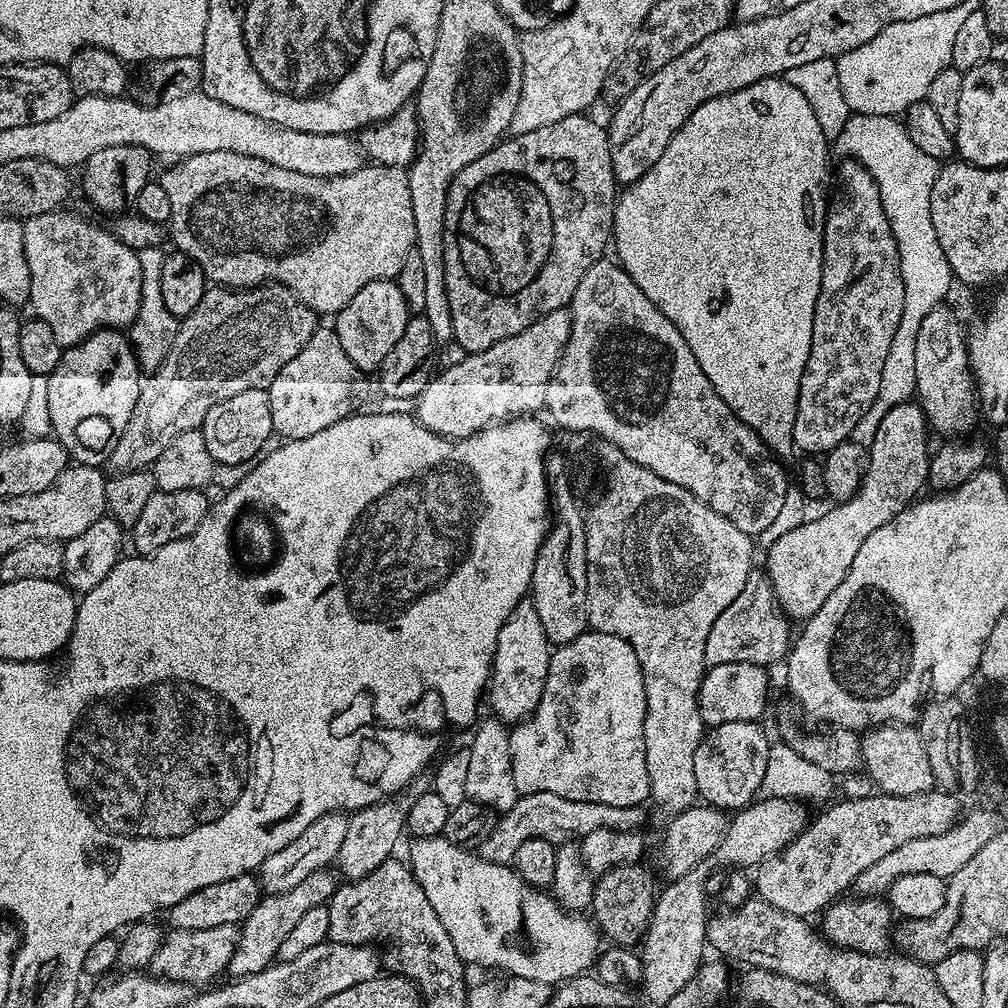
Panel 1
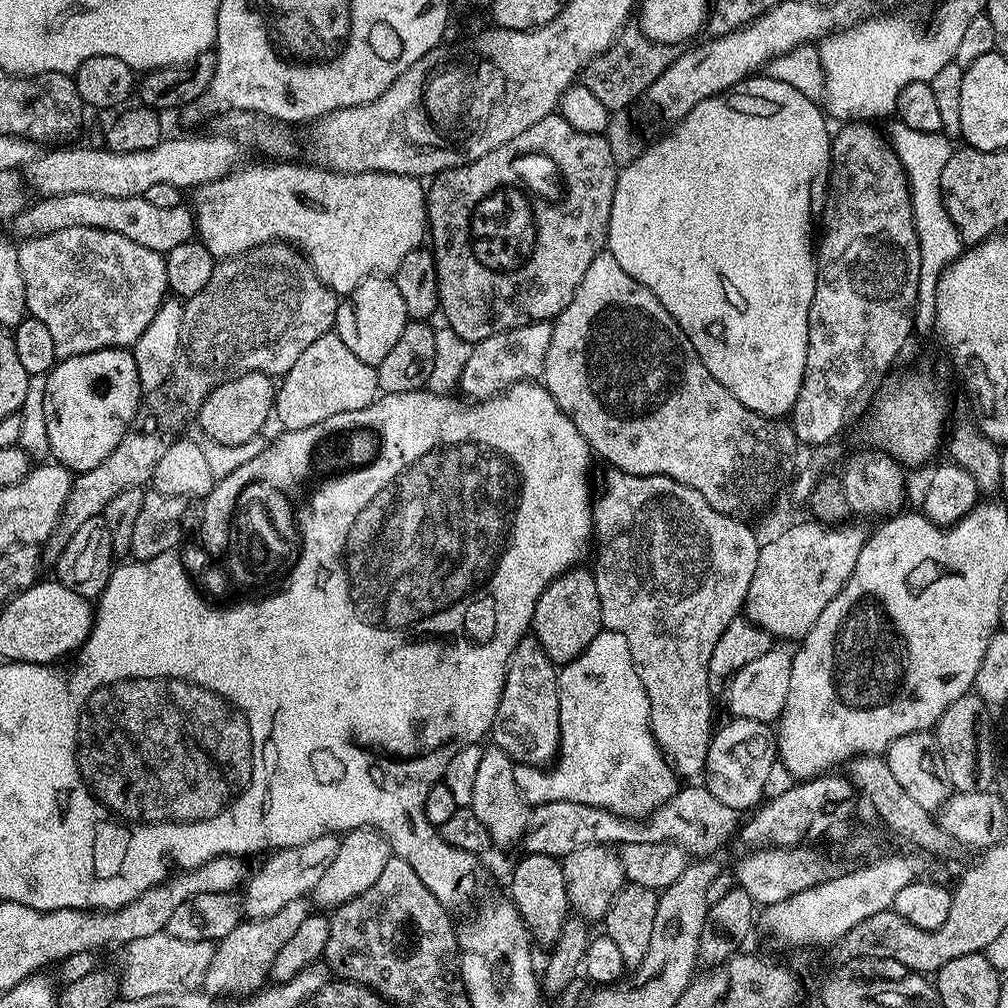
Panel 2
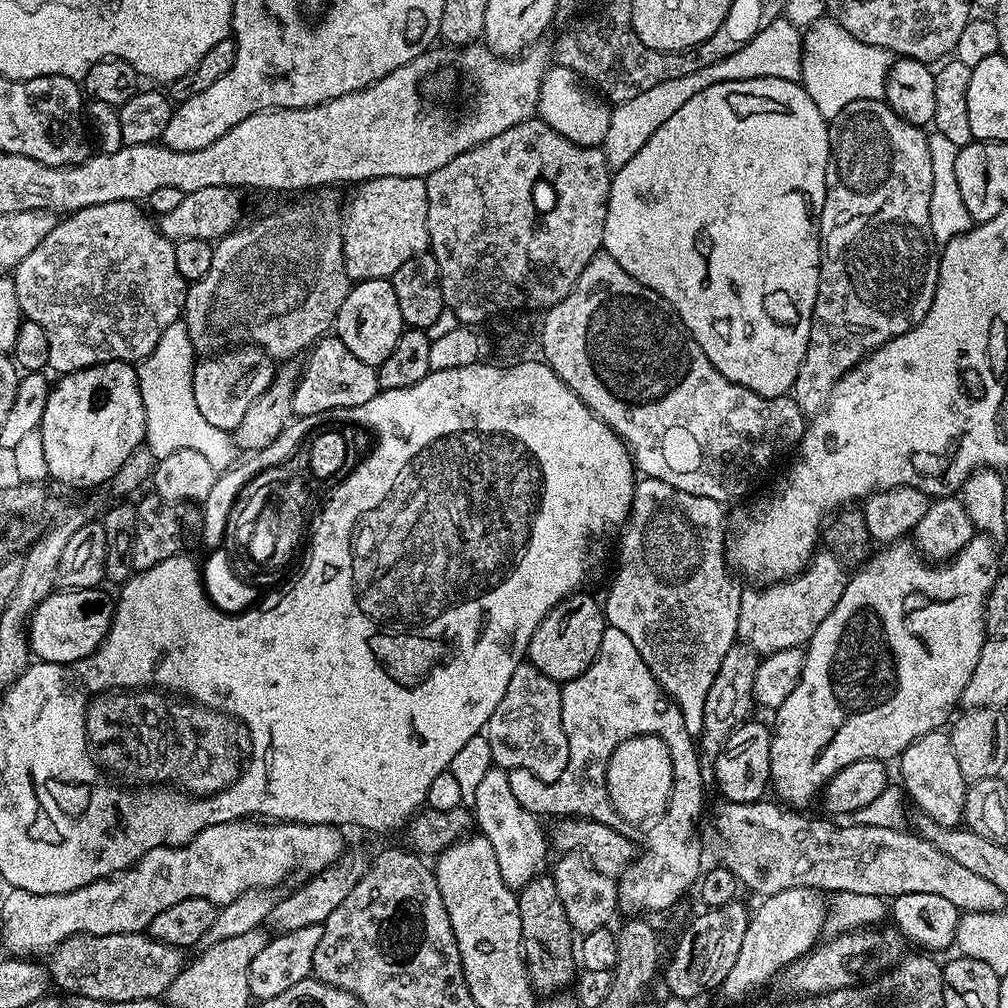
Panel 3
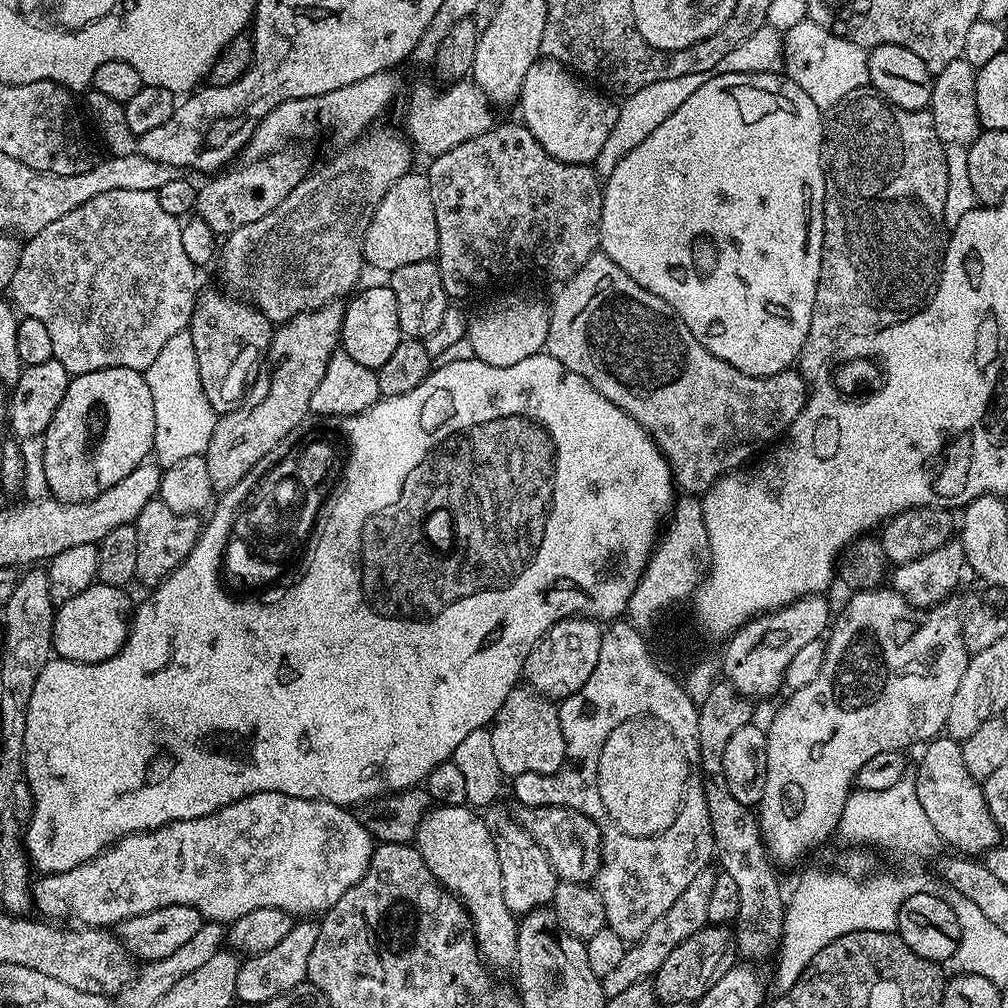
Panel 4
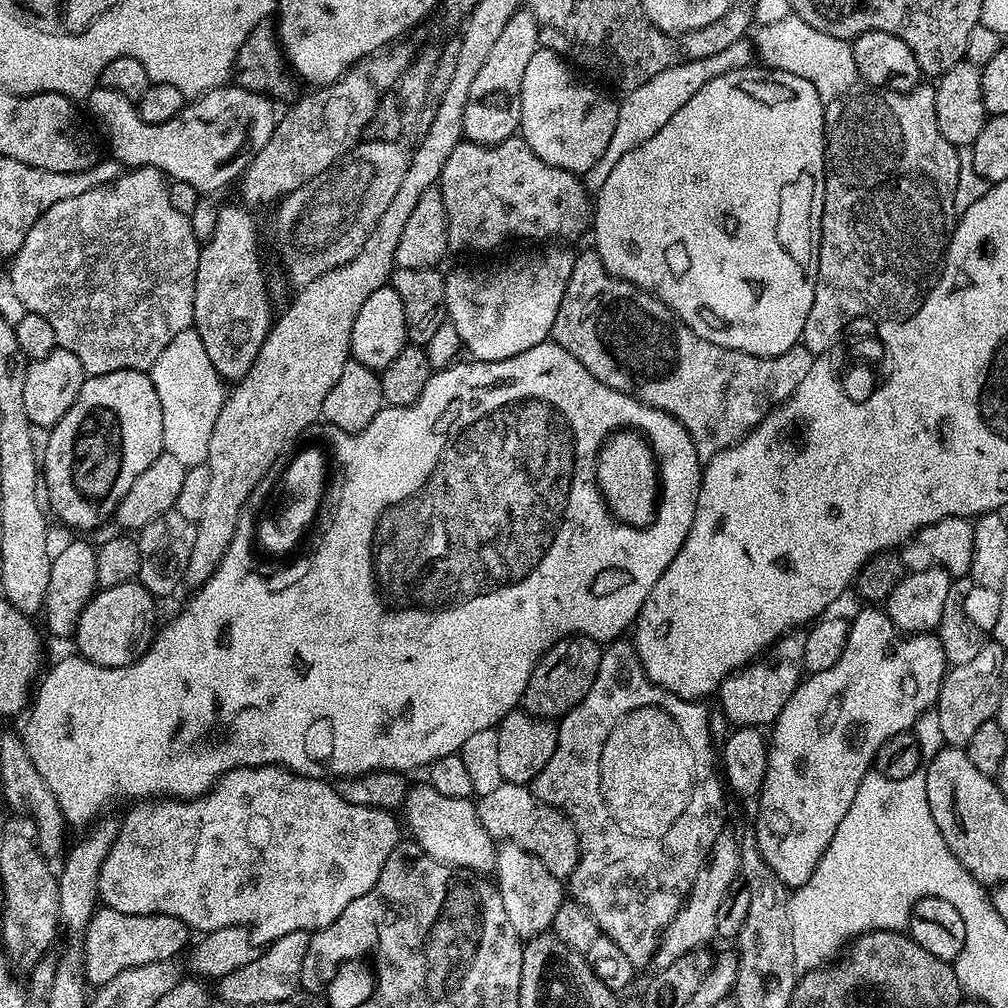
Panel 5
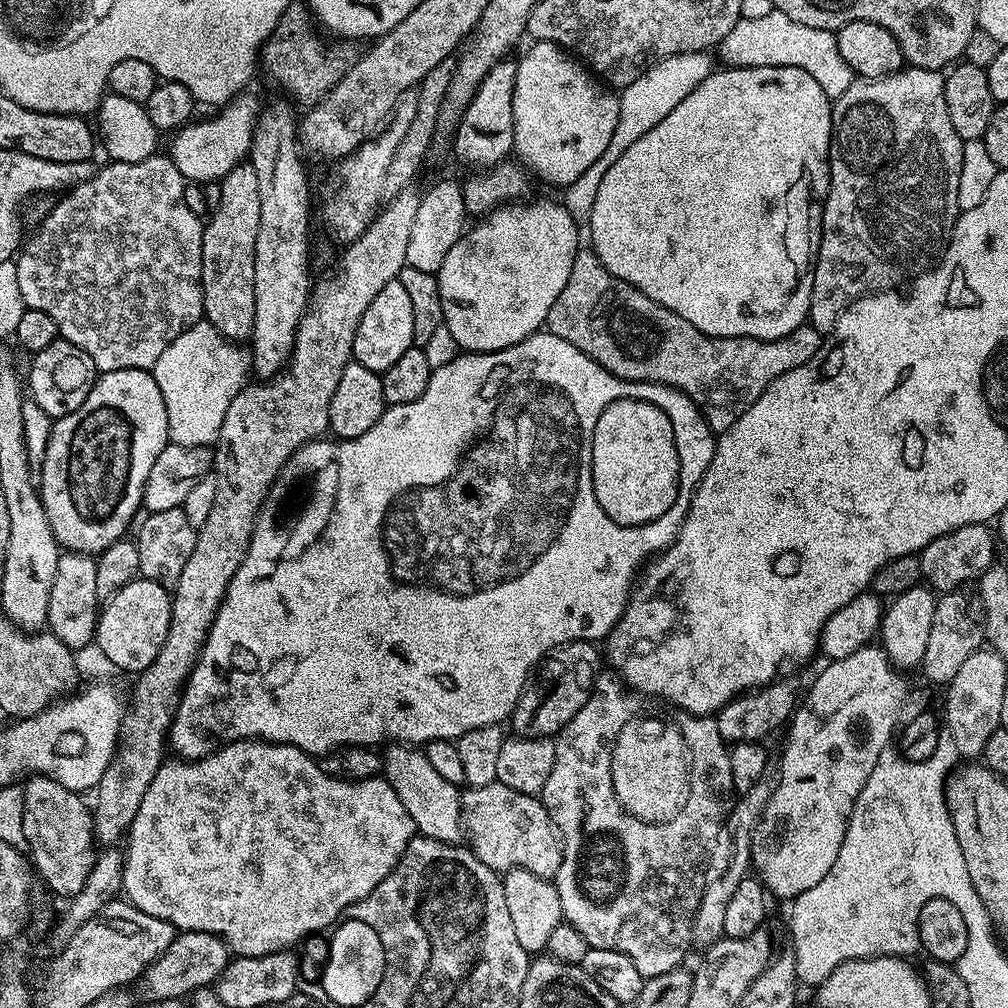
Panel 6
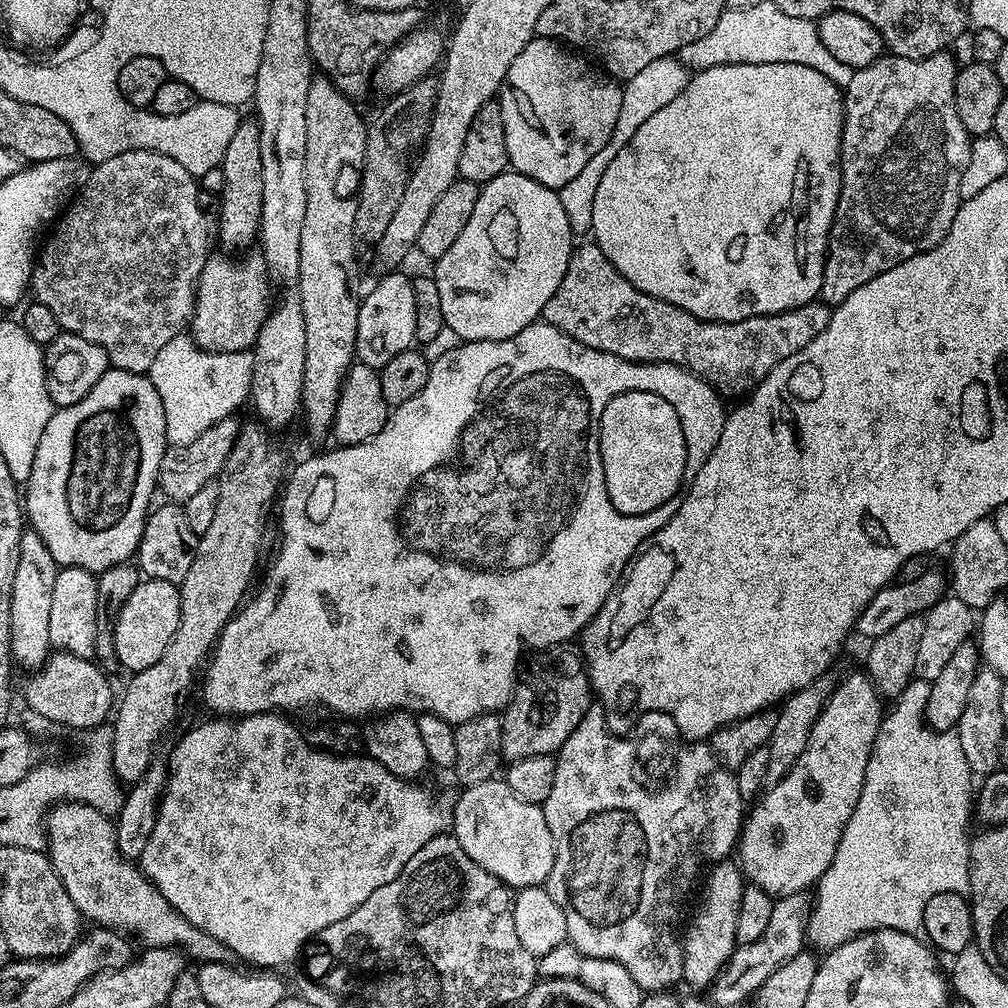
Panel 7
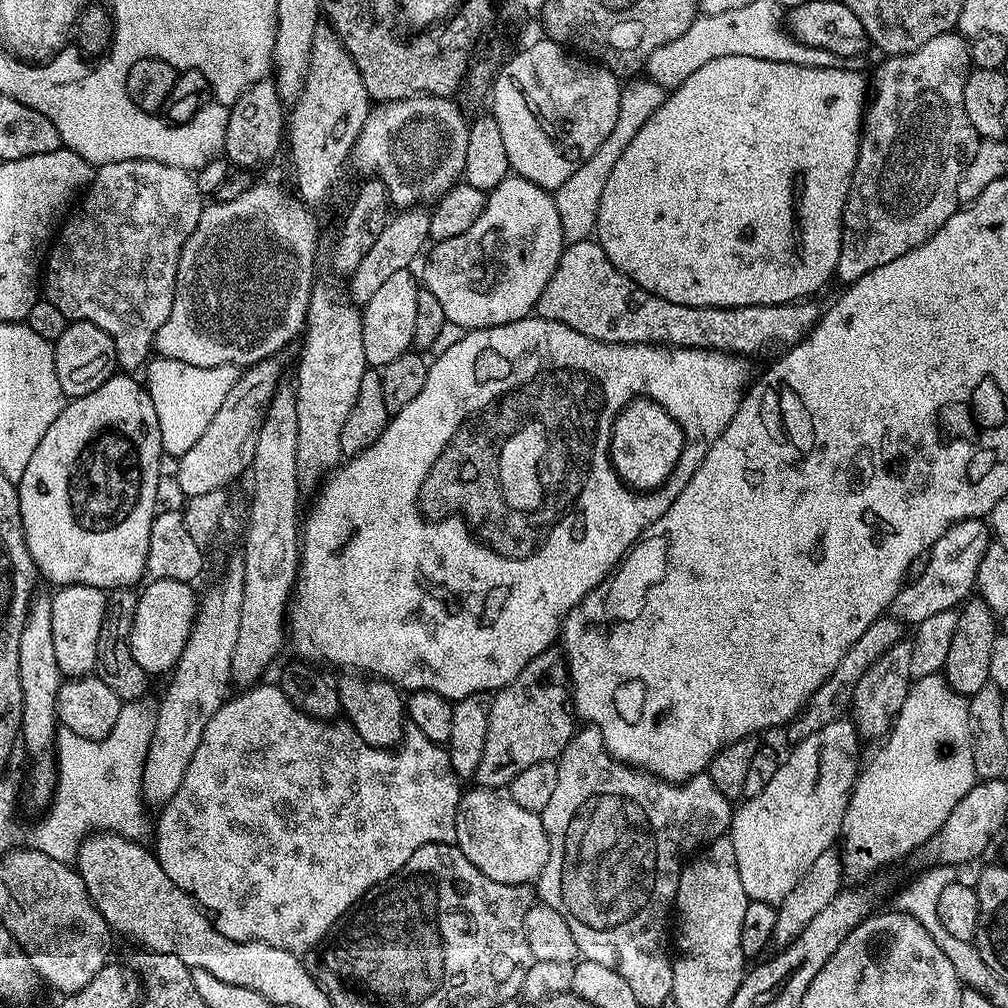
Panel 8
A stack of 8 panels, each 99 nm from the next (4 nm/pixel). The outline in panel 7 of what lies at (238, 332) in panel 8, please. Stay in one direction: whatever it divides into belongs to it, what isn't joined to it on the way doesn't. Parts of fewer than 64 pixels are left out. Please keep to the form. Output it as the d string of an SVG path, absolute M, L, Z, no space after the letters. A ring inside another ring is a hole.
M260 254L246 257L244 264L240 260L231 260L228 257L231 255L220 255L224 256L209 255L196 282L196 305L190 321L190 335L198 347L205 348L208 352L246 352L256 343L262 326L268 320L268 313L274 307L270 269Z

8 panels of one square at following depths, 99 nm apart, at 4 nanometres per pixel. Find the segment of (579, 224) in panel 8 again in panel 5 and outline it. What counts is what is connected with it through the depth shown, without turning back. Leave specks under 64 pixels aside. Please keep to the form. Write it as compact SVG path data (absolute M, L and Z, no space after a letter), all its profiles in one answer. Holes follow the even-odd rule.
M745 38L733 42L731 46L726 46L726 50L722 50L710 58L689 59L681 64L670 66L666 70L654 74L654 78L650 78L650 82L642 82L642 86L627 93L623 97L624 101L621 99L618 104L618 126L614 126L614 135L610 137L610 146L606 146L602 158L598 158L598 162L594 162L594 166L590 166L590 170L583 173L584 187L592 194L600 192L602 182L606 182L610 170L614 170L614 166L618 166L618 158L622 158L622 154L630 154L630 150L634 150L642 142L646 142L646 138L654 138L654 134L658 134L658 130L662 130L662 126L666 126L666 122L670 122L670 118L674 118L674 114L678 114L678 110L682 110L682 106L686 106L686 102L690 102L690 98L694 98L694 94L698 94L698 90L702 90L702 86L706 86L706 82L727 72L747 68L753 63L753 60L753 41Z

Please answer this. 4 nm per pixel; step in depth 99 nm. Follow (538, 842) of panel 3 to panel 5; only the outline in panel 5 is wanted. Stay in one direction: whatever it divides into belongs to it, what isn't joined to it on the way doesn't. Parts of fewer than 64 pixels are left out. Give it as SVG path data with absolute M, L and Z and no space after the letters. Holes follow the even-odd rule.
M504 842L497 847L494 883L502 894L502 906L506 906L510 926L514 926L522 938L541 936L549 931L554 914L558 914L558 906L566 899L566 888L561 877L550 874L550 870L546 870L534 854L522 850L517 844Z

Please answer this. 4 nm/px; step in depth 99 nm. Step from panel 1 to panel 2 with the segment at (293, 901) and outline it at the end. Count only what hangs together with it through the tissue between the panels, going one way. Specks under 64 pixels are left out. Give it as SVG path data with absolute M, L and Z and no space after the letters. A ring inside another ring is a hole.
M301 898L294 902L286 902L286 906L282 906L282 910L278 910L276 914L270 914L257 920L241 919L240 924L234 926L234 930L230 930L230 934L226 934L226 938L222 938L215 945L213 960L210 962L208 975L204 979L203 987L214 996L226 996L229 998L248 996L253 992L260 991L261 988L265 987L266 981L269 979L274 954L278 954L278 950L282 950L282 946L286 946L286 941L301 928L302 922L306 922L309 914L309 901Z

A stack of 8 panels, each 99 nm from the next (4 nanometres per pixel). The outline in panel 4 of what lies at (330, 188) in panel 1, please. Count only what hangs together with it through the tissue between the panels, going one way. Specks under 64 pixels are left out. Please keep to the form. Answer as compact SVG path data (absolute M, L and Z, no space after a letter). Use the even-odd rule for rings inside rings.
M413 170L398 178L398 182L386 190L386 198L378 202L378 210L374 210L374 218L364 235L364 262L369 269L377 268L383 274L391 274L398 266L433 259L437 250L438 224L431 202L430 182L423 171Z

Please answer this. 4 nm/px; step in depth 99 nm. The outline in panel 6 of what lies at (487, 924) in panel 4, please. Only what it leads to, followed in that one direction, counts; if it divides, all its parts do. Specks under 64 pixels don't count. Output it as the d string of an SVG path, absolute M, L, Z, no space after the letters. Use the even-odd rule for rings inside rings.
M392 742L382 752L382 776L388 785L398 794L402 806L406 806L406 814L414 818L414 826L421 836L429 836L447 844L455 844L461 839L460 823L461 789L455 784L441 778L430 758L426 758L423 750L399 742Z

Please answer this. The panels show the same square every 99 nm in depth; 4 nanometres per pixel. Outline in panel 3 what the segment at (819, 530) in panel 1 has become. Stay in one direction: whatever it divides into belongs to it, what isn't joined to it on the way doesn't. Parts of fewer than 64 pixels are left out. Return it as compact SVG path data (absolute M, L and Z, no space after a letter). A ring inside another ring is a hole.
M820 550L797 576L792 576L789 580L745 587L741 591L738 606L737 637L758 654L804 648L826 614L830 614L834 606L838 606L838 598L842 598L842 590L846 590L848 578L849 573L844 563L832 552Z

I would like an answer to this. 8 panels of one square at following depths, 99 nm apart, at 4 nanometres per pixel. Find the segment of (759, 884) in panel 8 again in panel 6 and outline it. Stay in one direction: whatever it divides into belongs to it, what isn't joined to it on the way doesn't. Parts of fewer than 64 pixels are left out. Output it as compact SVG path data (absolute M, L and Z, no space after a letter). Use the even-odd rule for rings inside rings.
M879 646L859 648L850 654L850 658L825 665L817 674L816 681L809 686L808 693L805 696L803 693L786 725L788 737L784 740L784 753L778 761L776 789L753 834L751 867L765 889L773 897L781 896L785 902L795 900L810 890L810 886L818 886L818 882L830 874L830 866L834 866L834 858L838 858L838 850L842 850L842 838L846 838L846 826L850 822L854 802L858 802L858 794L862 794L862 786L866 786L866 778L870 778L874 762L878 762L880 755L891 745L888 744L891 740L893 743L898 717L910 691L904 677L907 675L888 661L888 656Z

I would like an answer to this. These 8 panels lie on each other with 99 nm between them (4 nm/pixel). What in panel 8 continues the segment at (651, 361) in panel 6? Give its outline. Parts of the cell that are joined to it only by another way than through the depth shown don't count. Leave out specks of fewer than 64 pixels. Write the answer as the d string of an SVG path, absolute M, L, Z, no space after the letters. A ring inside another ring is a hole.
M595 239L573 240L565 247L558 258L558 266L554 270L554 274L550 274L550 282L546 282L546 290L542 290L542 298L538 298L534 309L535 315L553 320L554 322L562 322L566 326L570 326L570 330L578 330L578 334L586 334L586 338L591 340L601 340L607 344L659 344L670 348L708 348L712 352L727 352L734 356L743 356L745 358L753 358L759 352L768 352L771 348L780 348L779 350L787 350L794 344L800 343L809 332L815 328L816 323L820 321L822 315L821 305L815 304L815 299L805 298L803 300L794 300L790 304L763 304L762 306L742 306L741 308L707 308L706 306L678 306L678 302L666 302L666 298L658 298L658 294L650 294L642 286L638 286L626 274L622 274L614 266L614 262L610 262L610 258L606 258L606 254L602 250L602 246Z

